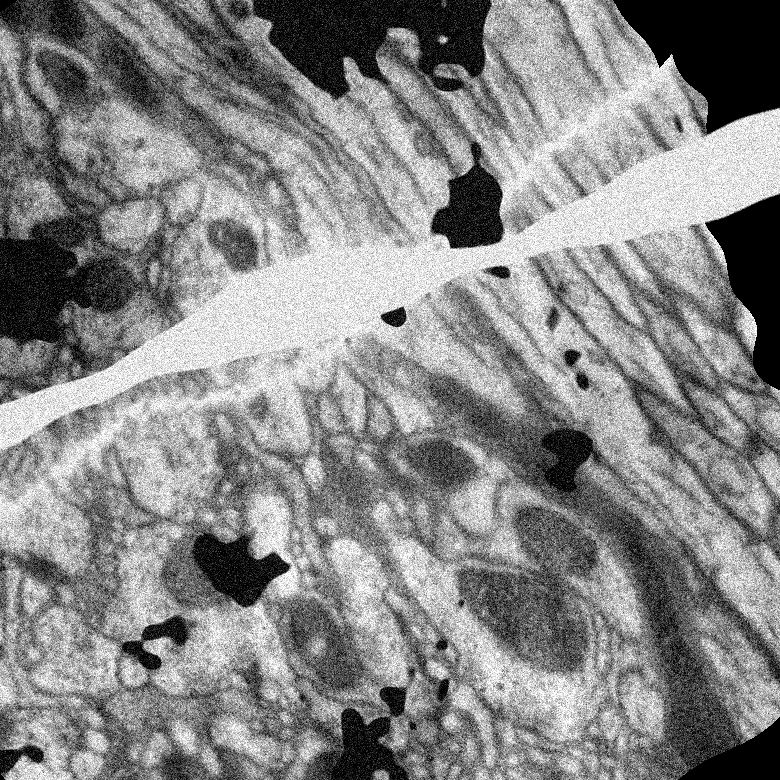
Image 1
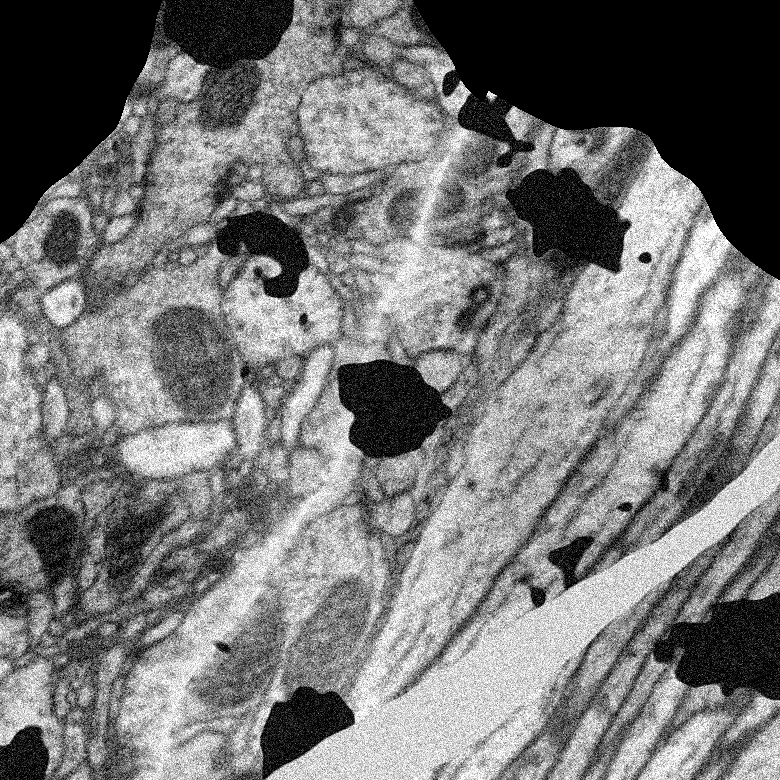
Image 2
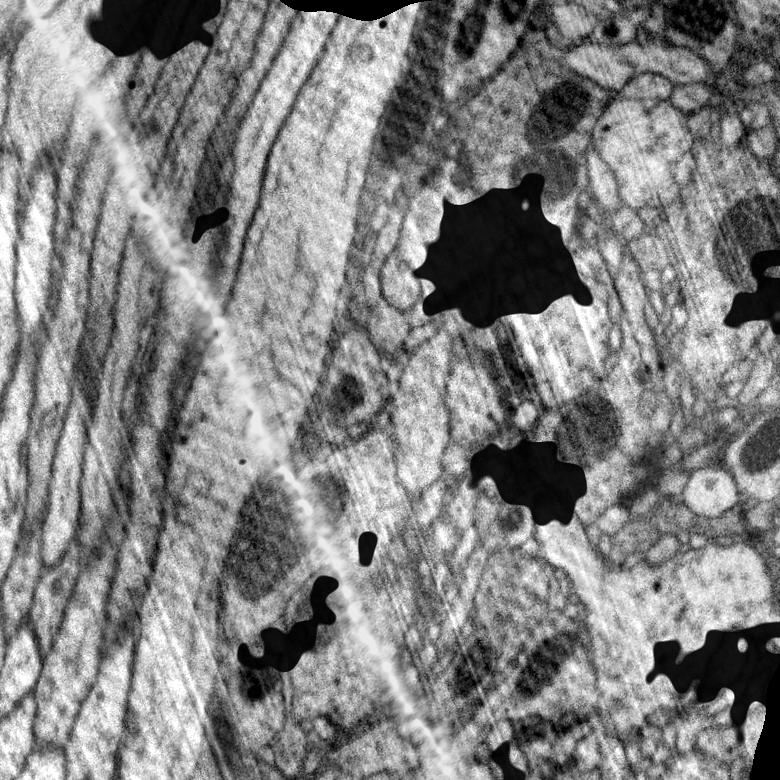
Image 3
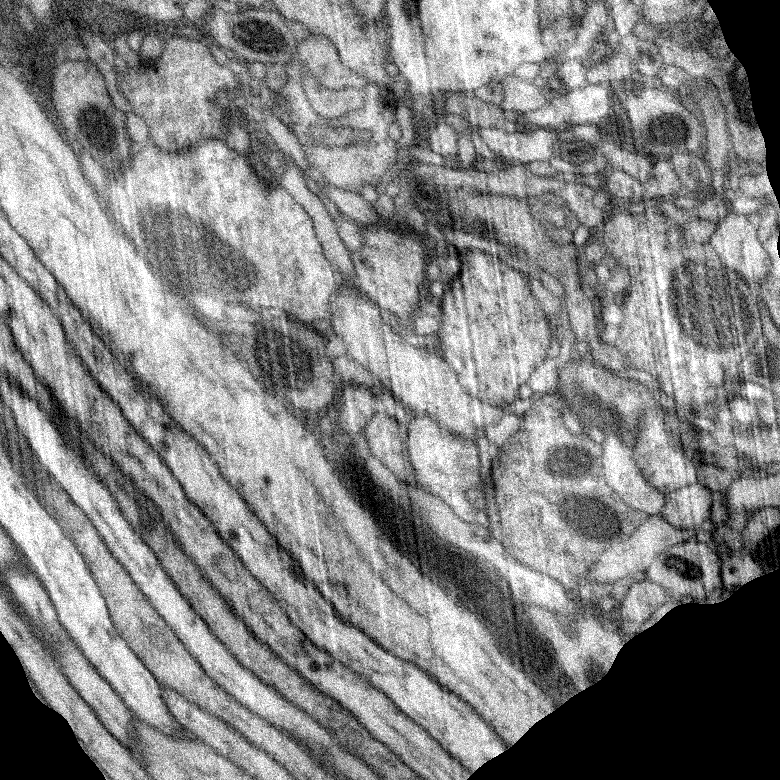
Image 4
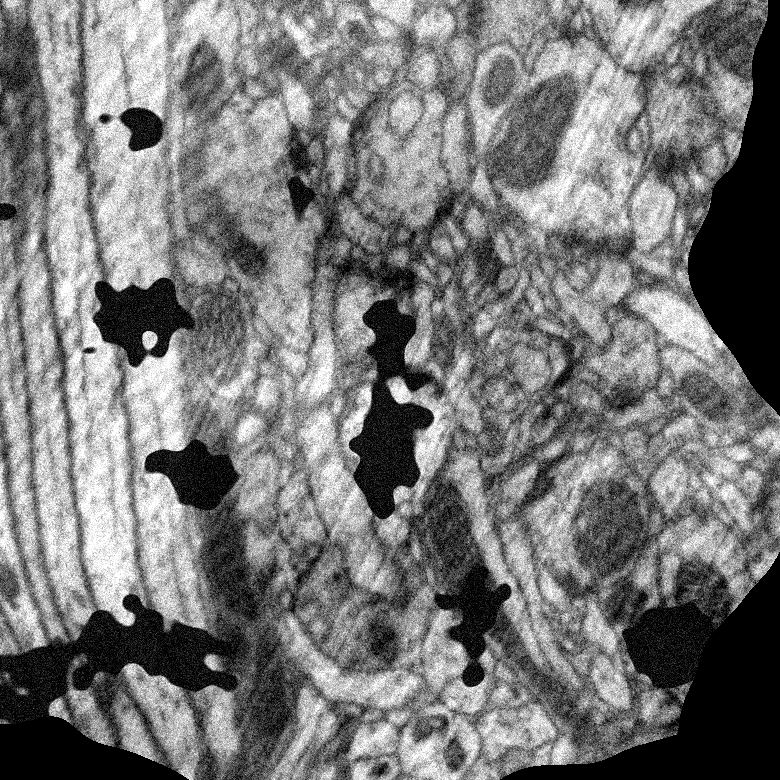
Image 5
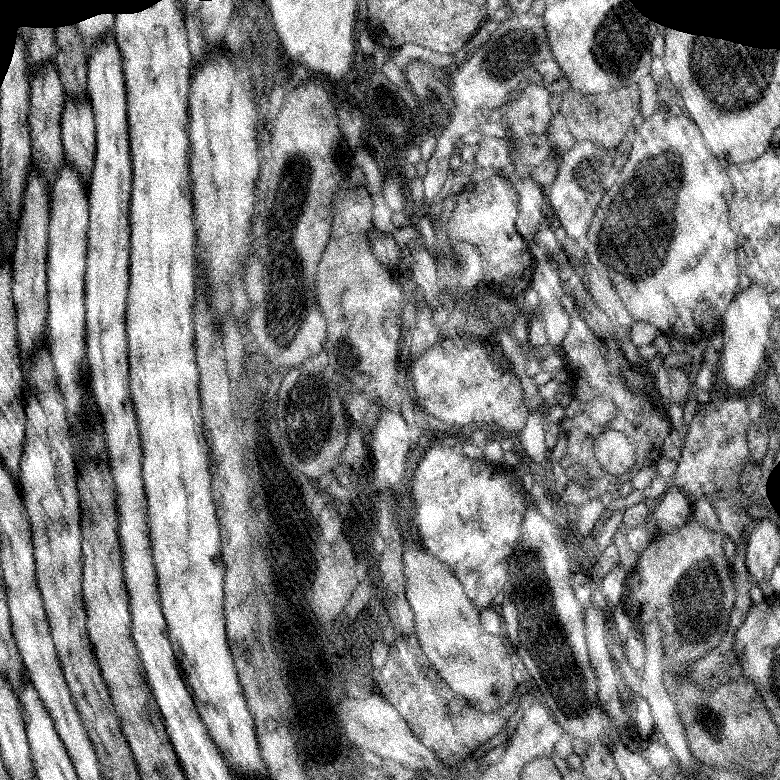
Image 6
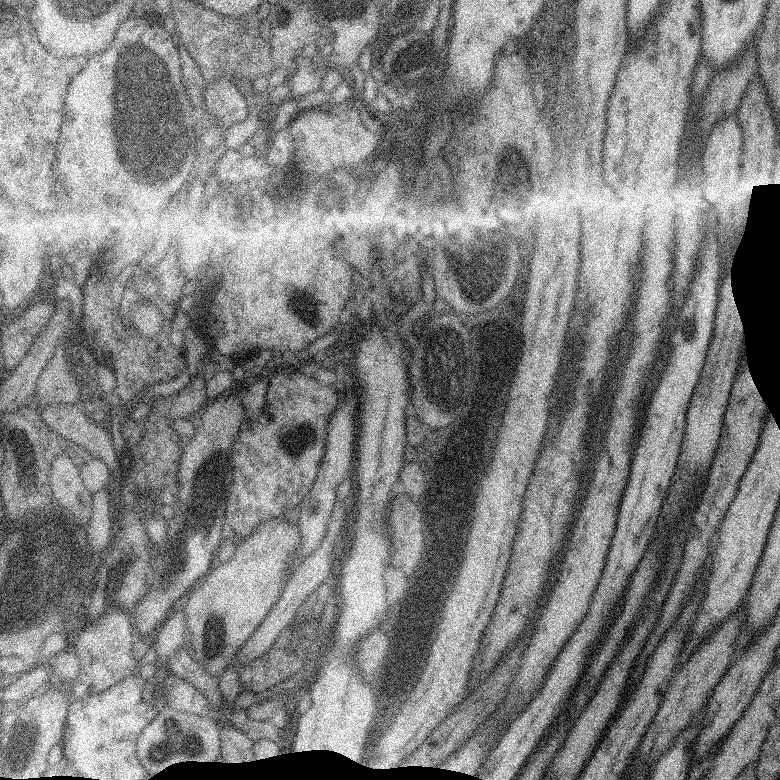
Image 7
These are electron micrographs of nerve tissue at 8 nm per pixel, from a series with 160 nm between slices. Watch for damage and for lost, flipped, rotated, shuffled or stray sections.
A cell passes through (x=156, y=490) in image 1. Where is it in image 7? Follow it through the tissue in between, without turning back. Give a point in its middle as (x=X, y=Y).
(x=275, y=460)

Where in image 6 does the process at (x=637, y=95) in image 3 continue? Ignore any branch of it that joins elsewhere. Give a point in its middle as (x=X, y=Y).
(x=541, y=776)

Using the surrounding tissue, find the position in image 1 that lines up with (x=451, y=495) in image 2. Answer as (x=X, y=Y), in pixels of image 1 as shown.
(x=422, y=366)

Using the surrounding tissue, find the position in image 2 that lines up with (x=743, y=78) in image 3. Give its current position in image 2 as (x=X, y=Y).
(x=353, y=4)

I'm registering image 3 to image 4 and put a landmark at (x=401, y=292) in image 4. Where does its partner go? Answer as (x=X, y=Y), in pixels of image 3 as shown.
(x=472, y=401)

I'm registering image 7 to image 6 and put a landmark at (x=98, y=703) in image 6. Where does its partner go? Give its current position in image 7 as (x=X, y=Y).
(x=608, y=676)

